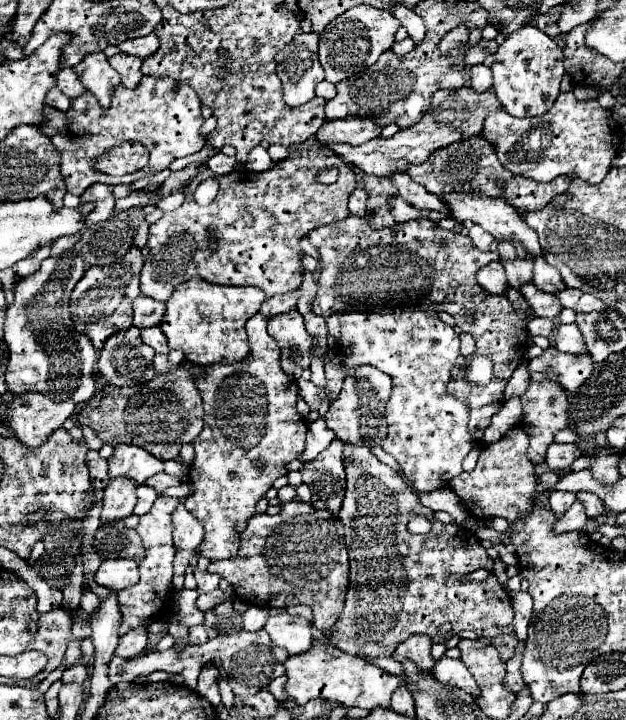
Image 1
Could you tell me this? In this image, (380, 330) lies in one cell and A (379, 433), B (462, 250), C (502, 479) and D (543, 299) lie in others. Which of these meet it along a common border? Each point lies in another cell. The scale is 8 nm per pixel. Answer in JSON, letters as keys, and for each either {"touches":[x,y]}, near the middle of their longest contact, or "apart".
{"A":{"touches":[389,396]},"B":{"touches":[390,312]},"C":{"touches":[453,477]},"D":"apart"}

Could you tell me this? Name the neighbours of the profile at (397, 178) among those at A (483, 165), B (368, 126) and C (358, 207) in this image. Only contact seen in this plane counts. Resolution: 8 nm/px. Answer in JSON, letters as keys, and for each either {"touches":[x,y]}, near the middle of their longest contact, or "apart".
{"A":{"touches":[422,185]},"B":"apart","C":"apart"}

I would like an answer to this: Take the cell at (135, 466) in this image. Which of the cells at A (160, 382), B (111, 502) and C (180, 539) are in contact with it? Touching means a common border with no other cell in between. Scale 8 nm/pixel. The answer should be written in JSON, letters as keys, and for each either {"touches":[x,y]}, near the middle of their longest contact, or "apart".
{"A":{"touches":[142,448]},"B":{"touches":[125,476]},"C":"apart"}

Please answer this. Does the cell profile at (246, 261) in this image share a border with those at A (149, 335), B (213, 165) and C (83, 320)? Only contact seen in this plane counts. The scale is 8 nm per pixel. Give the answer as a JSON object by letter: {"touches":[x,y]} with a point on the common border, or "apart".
{"A":"apart","B":{"touches":[221,174]},"C":{"touches":[141,270]}}

